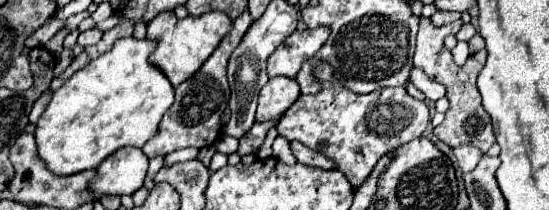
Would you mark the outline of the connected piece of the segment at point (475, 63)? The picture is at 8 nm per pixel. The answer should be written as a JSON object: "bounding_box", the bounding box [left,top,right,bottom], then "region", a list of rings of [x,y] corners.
{"bounding_box":[414,16,496,152],"region":[[[420,16],[418,44],[416,44],[416,52],[414,52],[414,66],[422,68],[428,78],[432,78],[432,80],[436,80],[436,82],[440,82],[440,84],[446,86],[446,98],[450,100],[450,110],[446,112],[444,122],[434,128],[436,136],[442,142],[446,142],[448,146],[452,146],[452,148],[462,146],[462,144],[472,144],[472,146],[480,148],[482,152],[486,152],[496,142],[490,116],[482,108],[480,94],[478,94],[478,88],[476,88],[476,78],[478,78],[480,70],[486,64],[486,50],[480,50],[480,52],[472,54],[468,58],[468,62],[462,68],[458,68],[454,64],[452,52],[444,46],[444,39],[448,35],[455,35],[460,30],[462,24],[461,20],[456,20],[442,26],[442,28],[436,28],[430,18]]]}

